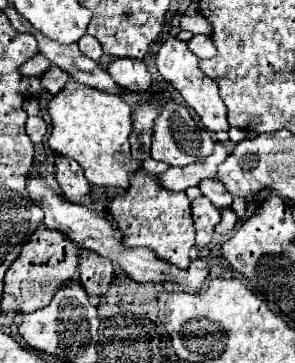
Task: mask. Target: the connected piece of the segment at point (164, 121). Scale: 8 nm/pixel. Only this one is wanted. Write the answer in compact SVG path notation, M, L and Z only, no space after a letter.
M170 102L154 124L154 138L152 138L152 158L154 160L162 160L170 166L186 166L198 158L208 156L212 152L212 146L214 146L214 140L210 138L210 132L204 128L198 128L190 112L176 102Z

